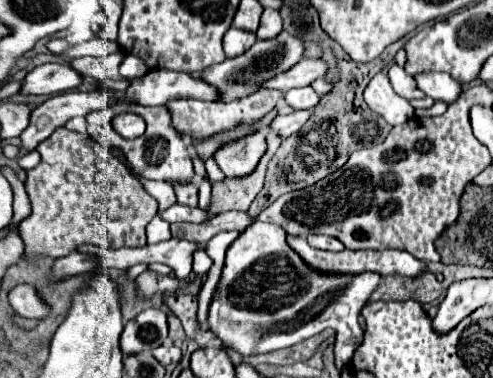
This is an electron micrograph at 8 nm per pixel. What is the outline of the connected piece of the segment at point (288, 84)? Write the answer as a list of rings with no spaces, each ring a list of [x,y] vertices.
[[[306,58],[306,60],[300,60],[298,64],[294,64],[290,70],[280,72],[280,74],[272,76],[270,80],[262,80],[258,86],[286,92],[296,86],[308,86],[312,80],[322,78],[326,74],[326,70],[328,70],[328,66],[322,60]]]

